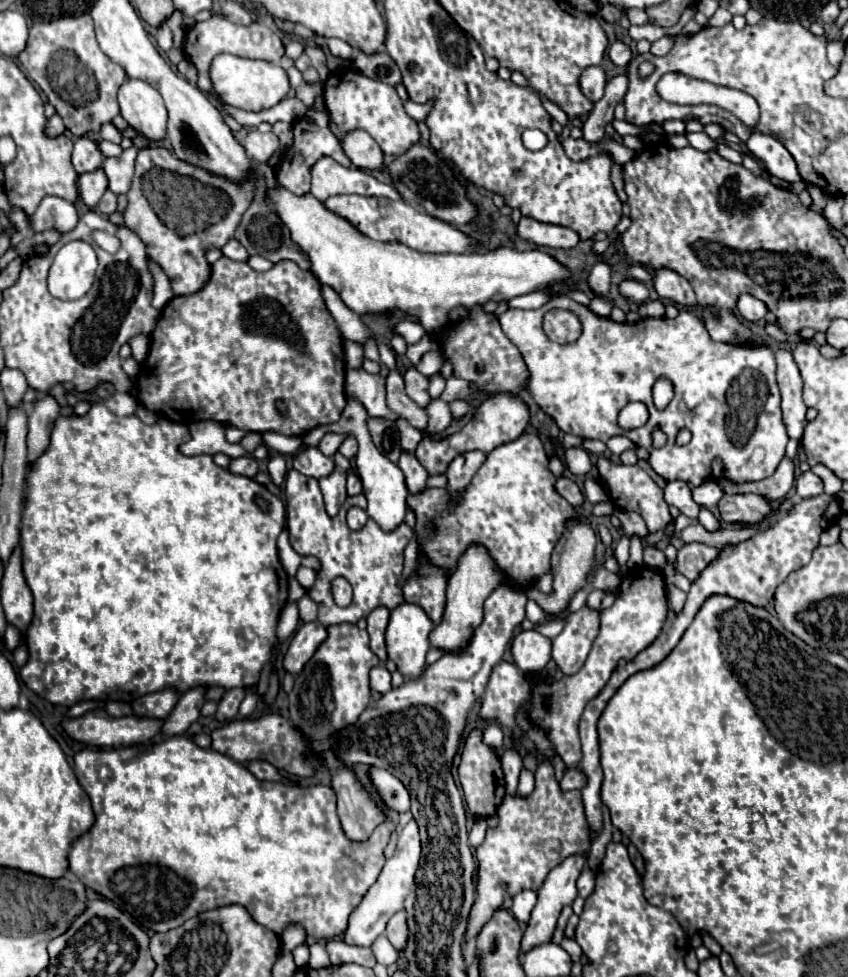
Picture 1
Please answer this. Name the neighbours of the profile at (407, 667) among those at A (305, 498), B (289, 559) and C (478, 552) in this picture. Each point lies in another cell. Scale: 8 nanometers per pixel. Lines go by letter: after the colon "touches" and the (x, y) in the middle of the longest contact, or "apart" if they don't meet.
A: touches (397, 605)
B: apart
C: touches (429, 635)

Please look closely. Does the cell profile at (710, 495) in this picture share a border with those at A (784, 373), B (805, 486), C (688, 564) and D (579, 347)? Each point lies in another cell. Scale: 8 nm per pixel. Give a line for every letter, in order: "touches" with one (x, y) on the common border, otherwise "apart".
A: apart
B: apart
C: apart
D: touches (703, 482)

